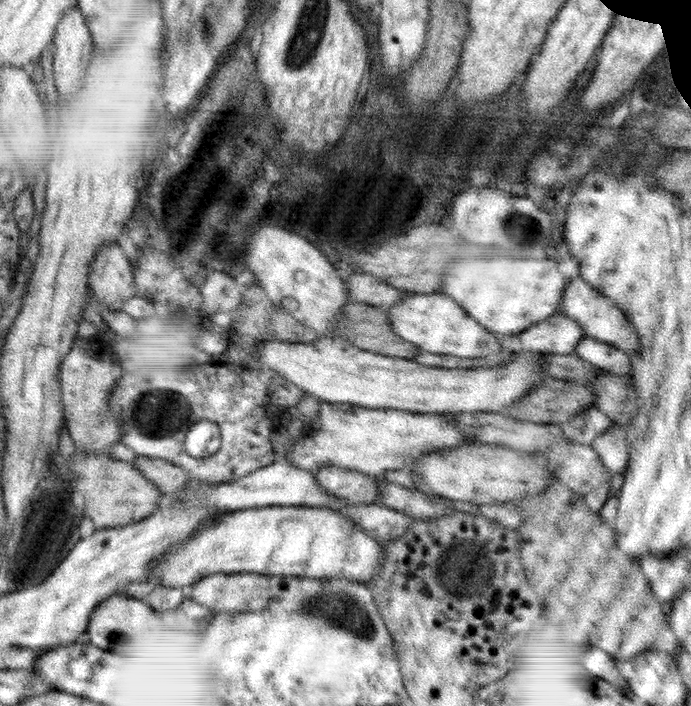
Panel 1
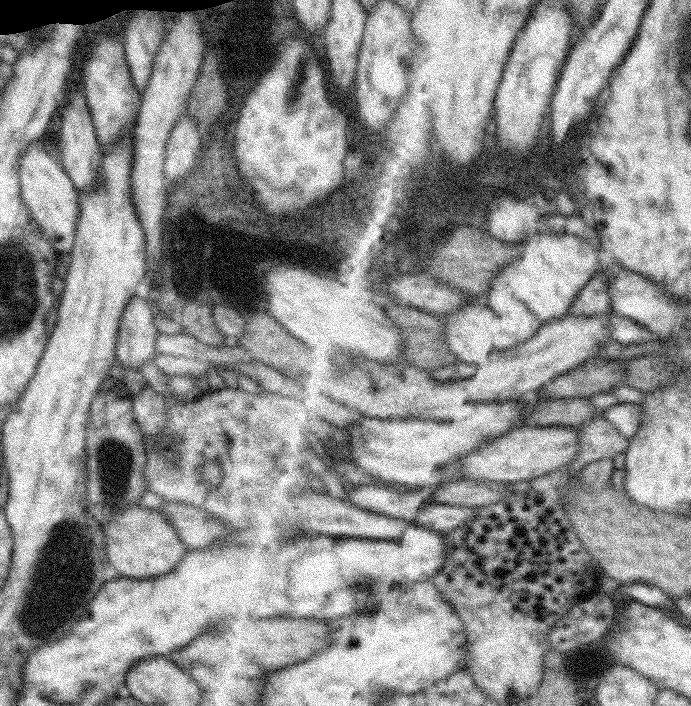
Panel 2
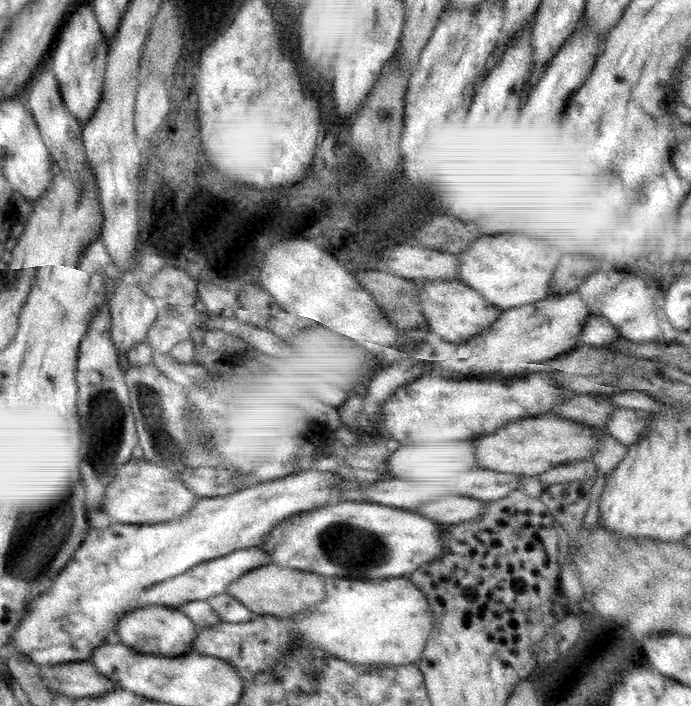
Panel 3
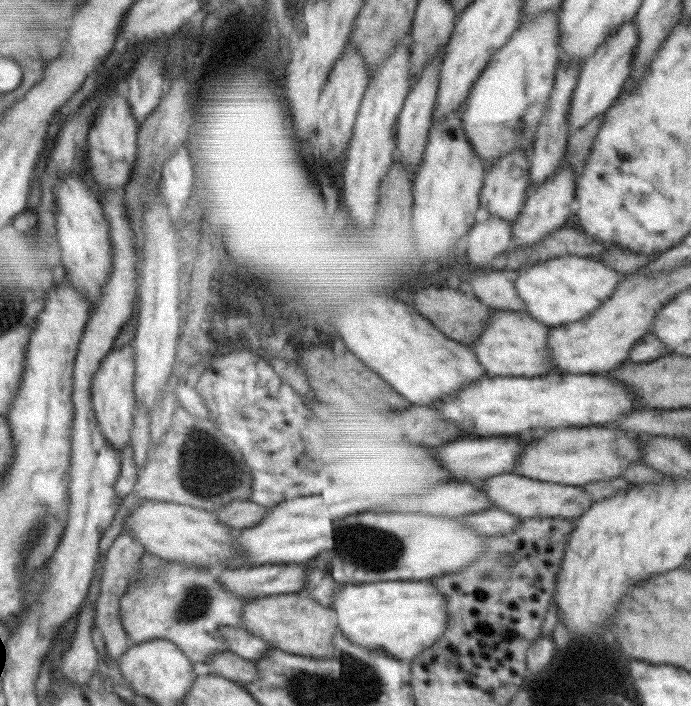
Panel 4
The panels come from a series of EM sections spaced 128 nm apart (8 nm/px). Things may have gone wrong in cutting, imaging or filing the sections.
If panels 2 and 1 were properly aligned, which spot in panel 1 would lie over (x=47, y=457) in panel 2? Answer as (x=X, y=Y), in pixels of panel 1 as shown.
(x=32, y=405)

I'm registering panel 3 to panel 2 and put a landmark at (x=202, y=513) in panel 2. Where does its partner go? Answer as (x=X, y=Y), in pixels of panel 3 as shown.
(x=193, y=471)

